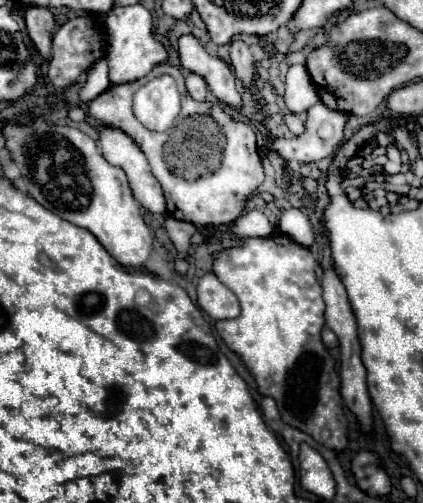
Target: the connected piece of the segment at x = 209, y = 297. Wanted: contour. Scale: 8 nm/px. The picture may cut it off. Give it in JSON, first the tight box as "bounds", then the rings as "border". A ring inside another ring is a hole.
{"bounds":[197,272,239,320],"border":[[[211,272],[199,278],[197,302],[213,320],[239,316],[237,296]]]}

